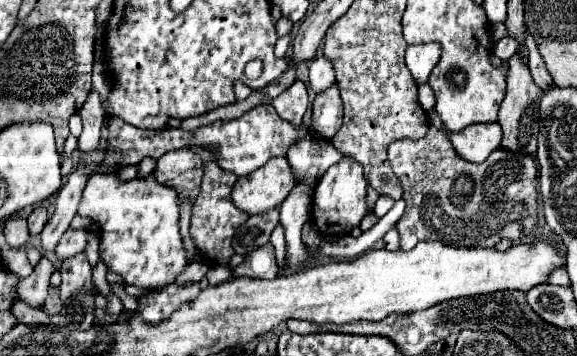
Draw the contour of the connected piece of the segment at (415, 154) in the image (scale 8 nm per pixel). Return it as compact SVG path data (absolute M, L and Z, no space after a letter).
M430 126L428 134L420 140L402 138L388 146L388 160L400 178L404 188L406 210L398 220L396 228L400 232L402 250L412 250L420 240L438 240L448 246L466 246L466 248L492 248L502 238L518 244L524 236L528 236L538 220L538 170L532 156L522 156L514 152L494 150L488 160L480 166L462 160L448 140L444 130Z

